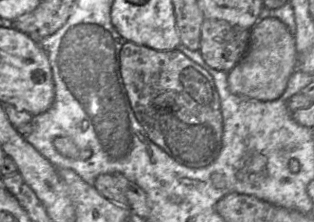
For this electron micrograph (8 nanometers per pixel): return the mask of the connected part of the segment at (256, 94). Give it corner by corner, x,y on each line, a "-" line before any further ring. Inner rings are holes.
277,18
259,19
252,27
249,47
241,61
228,72
229,90
239,96
260,101
279,98
291,75
298,68
295,37

